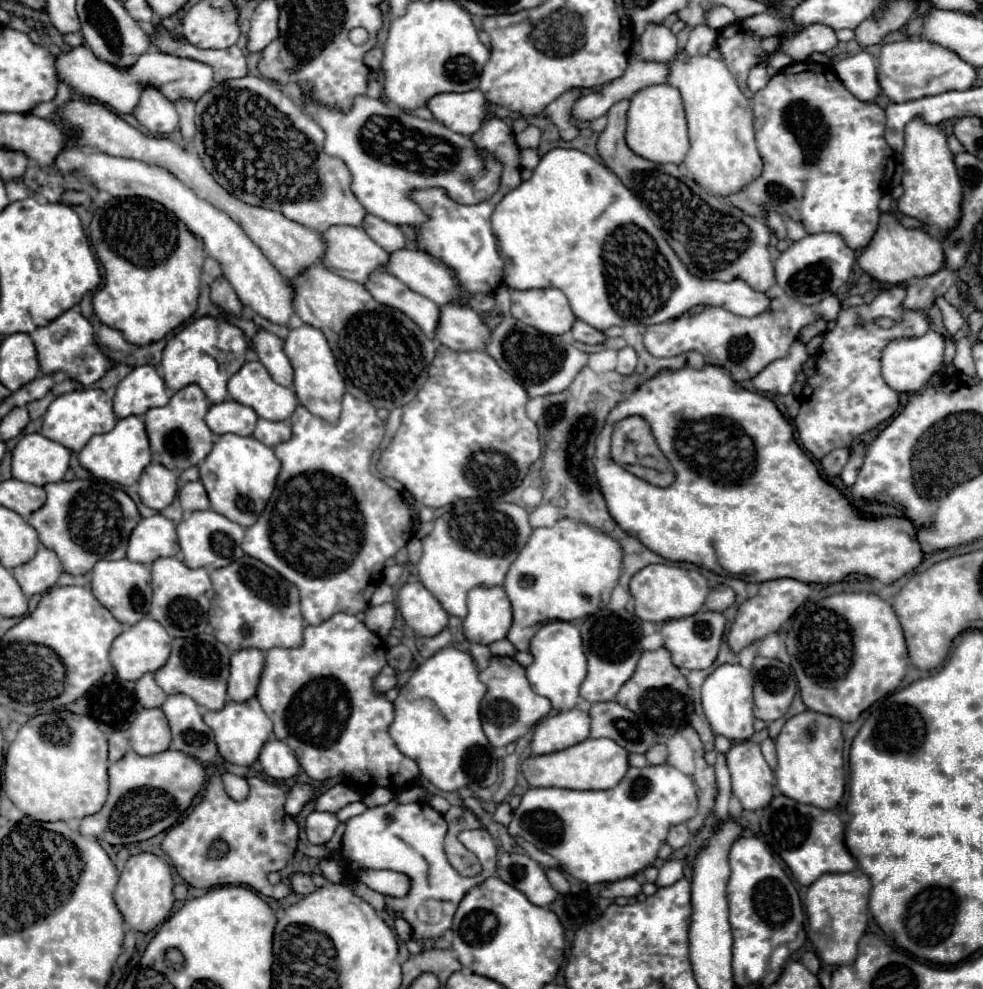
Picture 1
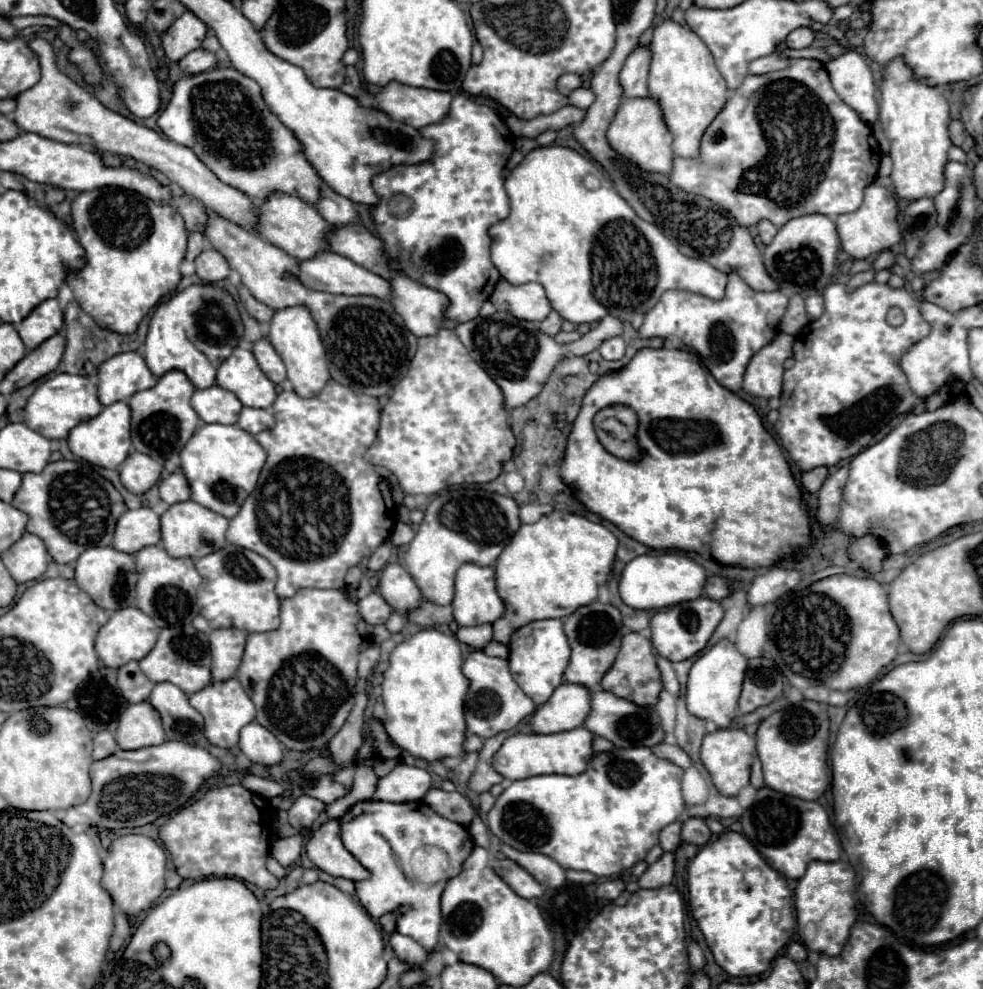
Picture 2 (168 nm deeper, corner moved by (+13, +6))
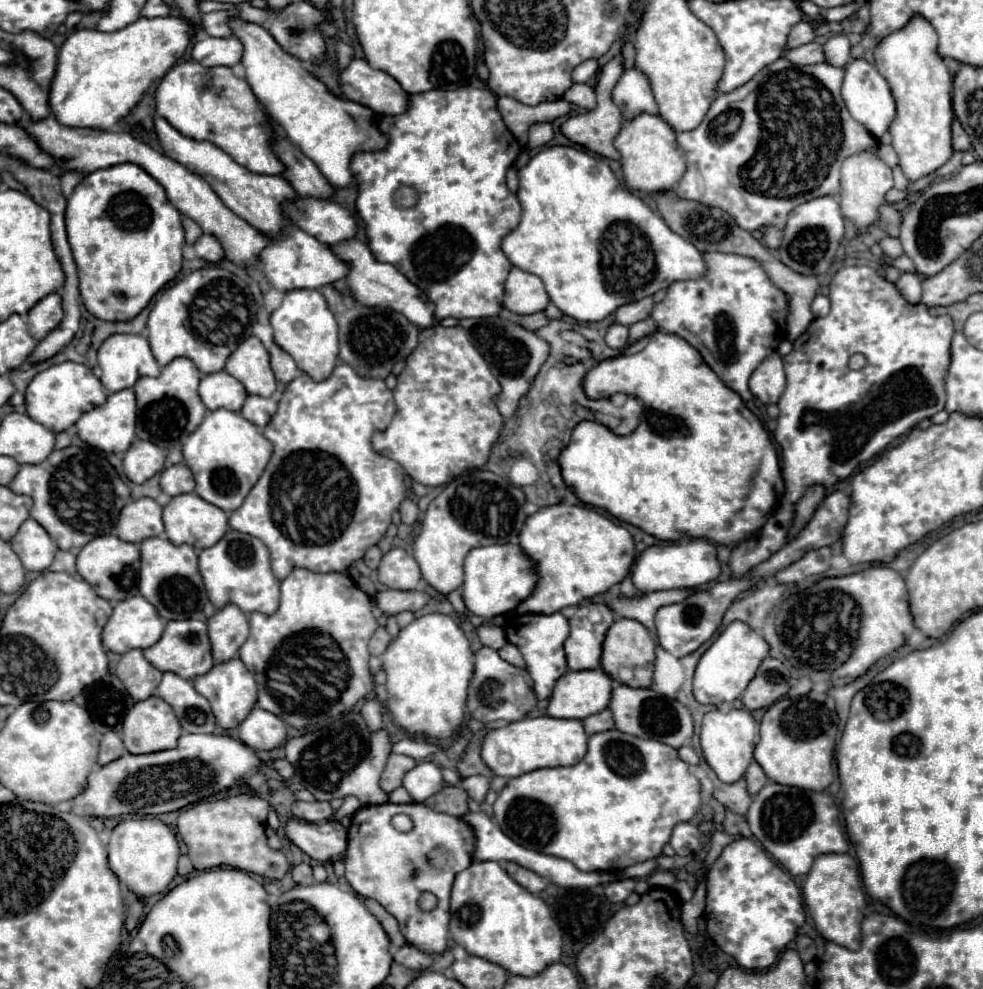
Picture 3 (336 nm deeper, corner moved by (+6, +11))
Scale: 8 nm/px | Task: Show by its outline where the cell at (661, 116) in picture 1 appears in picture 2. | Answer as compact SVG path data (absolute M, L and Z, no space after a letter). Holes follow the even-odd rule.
M647 95L647 97L623 97L619 111L609 125L607 141L619 155L631 159L633 163L637 163L645 171L657 171L657 173L671 171L673 135L665 123L663 109L659 107L659 101L651 95Z

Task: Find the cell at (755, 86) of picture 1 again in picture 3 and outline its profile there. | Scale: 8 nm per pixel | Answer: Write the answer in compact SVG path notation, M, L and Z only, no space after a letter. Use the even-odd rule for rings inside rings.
M810 42L794 50L786 50L786 58L794 64L818 64L824 62L824 46L820 42Z

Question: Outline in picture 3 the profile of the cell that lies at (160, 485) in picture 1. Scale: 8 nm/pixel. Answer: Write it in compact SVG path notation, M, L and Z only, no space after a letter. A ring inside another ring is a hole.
M136 438L124 454L124 474L128 480L142 484L164 470L166 452L152 442Z

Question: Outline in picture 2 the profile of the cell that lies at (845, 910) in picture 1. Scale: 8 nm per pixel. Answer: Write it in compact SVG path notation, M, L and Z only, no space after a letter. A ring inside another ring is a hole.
M849 861L809 863L803 879L799 879L795 889L795 911L797 911L797 933L801 943L809 951L839 955L843 949L849 929L855 923L855 869Z

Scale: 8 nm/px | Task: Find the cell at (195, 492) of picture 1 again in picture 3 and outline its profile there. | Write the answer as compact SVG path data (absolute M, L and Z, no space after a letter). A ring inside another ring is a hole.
M176 464L160 474L160 488L170 496L194 492L194 476L186 464Z

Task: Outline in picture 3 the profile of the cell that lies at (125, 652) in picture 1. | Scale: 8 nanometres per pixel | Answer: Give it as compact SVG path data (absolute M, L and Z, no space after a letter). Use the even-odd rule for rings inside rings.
M126 598L114 604L114 612L102 632L102 644L116 654L124 654L132 648L144 650L158 642L164 628L166 620L146 598Z

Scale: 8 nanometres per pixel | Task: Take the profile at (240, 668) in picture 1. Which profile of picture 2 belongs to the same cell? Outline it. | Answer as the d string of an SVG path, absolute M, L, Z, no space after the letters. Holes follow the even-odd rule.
M217 629L209 635L211 647L211 675L213 679L231 679L239 669L239 659L243 657L243 647L247 643L247 631L239 629Z

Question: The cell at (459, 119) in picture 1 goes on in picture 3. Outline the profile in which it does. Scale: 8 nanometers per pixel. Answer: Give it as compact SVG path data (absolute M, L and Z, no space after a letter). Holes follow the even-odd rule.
M352 58L352 62L338 74L338 82L340 82L342 94L348 100L368 106L376 114L402 114L408 110L408 94L400 88L400 84L390 74L386 74L382 70L374 70L362 58Z

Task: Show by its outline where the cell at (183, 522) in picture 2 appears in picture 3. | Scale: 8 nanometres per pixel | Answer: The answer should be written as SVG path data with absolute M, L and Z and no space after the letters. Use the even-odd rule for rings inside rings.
M180 494L174 496L166 506L164 506L164 528L166 528L166 538L174 544L190 544L198 550L212 546L222 538L222 534L228 532L228 514L220 510L218 506L198 498L198 494Z

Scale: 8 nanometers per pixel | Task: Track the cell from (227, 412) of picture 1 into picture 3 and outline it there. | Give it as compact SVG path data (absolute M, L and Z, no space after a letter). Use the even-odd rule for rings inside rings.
M224 370L202 376L198 394L208 410L226 408L232 412L240 412L242 402L248 396L246 388L234 376L226 374Z

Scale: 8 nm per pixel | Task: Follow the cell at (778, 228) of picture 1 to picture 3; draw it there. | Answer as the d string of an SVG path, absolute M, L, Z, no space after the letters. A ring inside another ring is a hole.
M766 228L766 232L764 232L764 242L766 242L766 246L768 248L772 248L772 250L776 250L778 246L780 246L780 242L782 242L782 230L778 230L778 228Z

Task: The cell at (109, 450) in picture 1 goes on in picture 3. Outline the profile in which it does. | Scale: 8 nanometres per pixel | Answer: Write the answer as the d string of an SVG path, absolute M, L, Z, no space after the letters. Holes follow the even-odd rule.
M130 388L114 392L108 396L108 400L102 406L96 406L94 410L88 410L86 414L82 414L82 418L78 418L76 428L78 428L78 436L104 452L126 452L130 442L134 440L134 424L136 424L136 398L134 392Z

